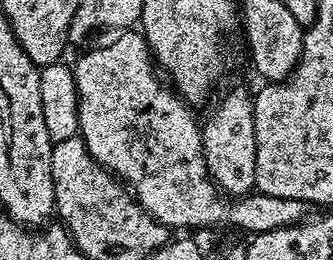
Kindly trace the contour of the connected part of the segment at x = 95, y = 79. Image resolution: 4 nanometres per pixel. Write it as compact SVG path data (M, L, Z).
M123 31L116 37L119 37L116 41L111 41L100 49L89 50L79 62L74 62L79 96L78 136L83 138L89 155L93 155L97 163L115 174L135 194L139 206L152 219L171 231L211 229L214 225L240 225L241 228L248 229L248 234L251 235L277 231L290 225L302 225L308 220L309 205L301 199L281 199L261 192L246 199L228 199L216 189L207 173L200 122L195 122L194 115L190 113L192 110L157 72L157 62L151 56L151 49L142 32Z

